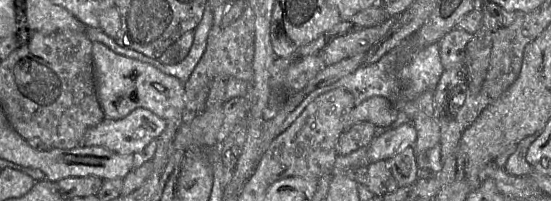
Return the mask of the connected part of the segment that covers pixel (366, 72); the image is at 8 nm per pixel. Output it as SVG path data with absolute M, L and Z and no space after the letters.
M431 44L417 52L412 60L400 71L396 70L396 61L397 50L394 48L386 53L378 62L370 65L362 65L352 74L349 74L330 85L312 91L304 98L298 107L287 116L283 124L279 127L278 134L287 130L287 128L289 128L301 115L309 103L319 95L334 89L340 88L349 91L354 97L356 106L373 96L382 96L394 105L394 101L398 97L415 99L426 91L435 91L438 81L444 71L441 64L438 44Z

